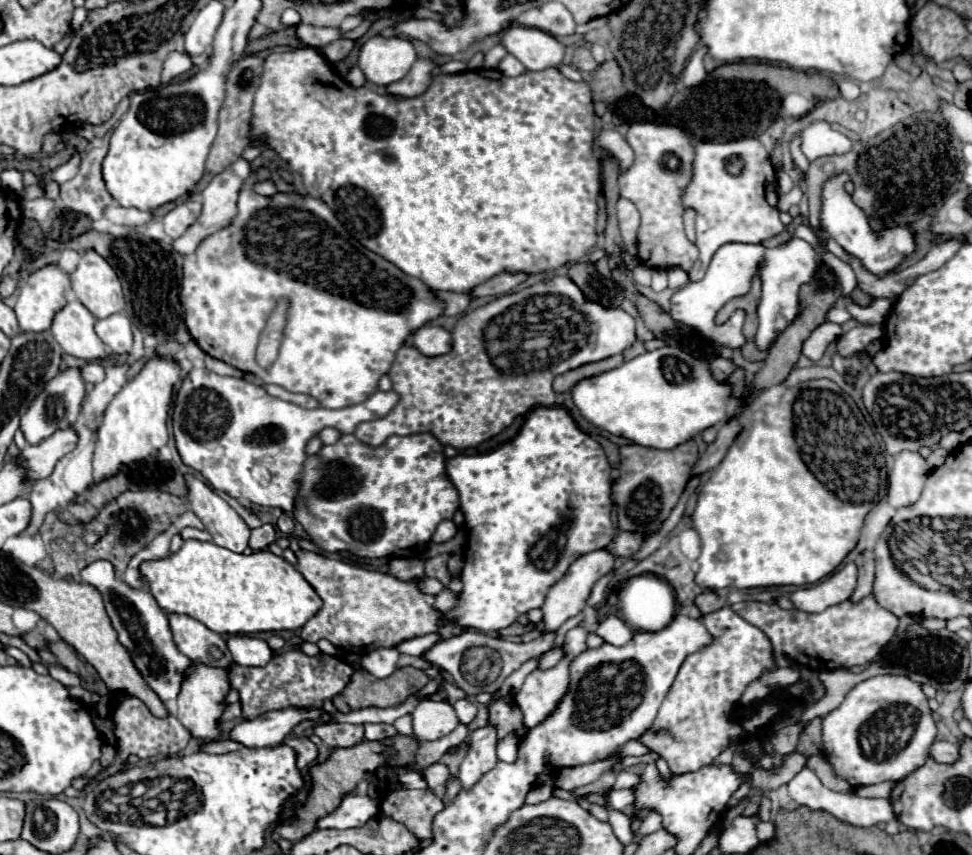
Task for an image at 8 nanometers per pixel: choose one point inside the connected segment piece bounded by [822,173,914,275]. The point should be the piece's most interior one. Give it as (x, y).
(880, 252)

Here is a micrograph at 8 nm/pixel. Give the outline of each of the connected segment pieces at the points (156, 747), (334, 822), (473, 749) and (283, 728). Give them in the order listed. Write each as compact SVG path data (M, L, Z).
M116 693L116 709L112 713L112 721L116 735L116 757L106 769L96 773L94 781L102 781L106 775L118 773L126 765L126 759L130 755L136 755L140 759L154 755L172 755L172 753L178 755L190 741L190 733L180 725L176 717L174 717L174 739L172 739L172 717L164 717L164 719L154 717L138 697L132 697L128 693Z
M346 795L340 805L316 821L318 829L350 829L364 825L378 813L378 801L368 795Z
M492 725L472 731L470 751L462 761L458 775L462 789L472 789L472 785L476 785L476 781L480 781L480 777L498 763L496 743L498 743L496 729Z
M278 709L256 719L242 721L230 731L230 737L246 747L274 747L302 721L330 723L332 715L324 709Z

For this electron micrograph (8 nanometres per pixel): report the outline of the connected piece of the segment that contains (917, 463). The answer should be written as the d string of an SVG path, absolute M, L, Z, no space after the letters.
M898 453L888 477L888 501L892 507L908 507L918 501L930 467L920 453Z

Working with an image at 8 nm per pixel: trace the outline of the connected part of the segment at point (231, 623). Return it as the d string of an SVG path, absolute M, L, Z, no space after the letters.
M190 539L190 541L184 541L178 553L168 555L166 559L160 559L160 561L142 563L140 571L162 611L188 615L204 623L210 631L220 633L220 635L282 631L282 629L296 631L310 617L314 617L322 605L318 593L312 589L312 585L308 585L304 575L286 559L270 551L254 551L252 555L244 555L244 553L234 553L230 549L218 547L216 543L202 543L202 541Z

